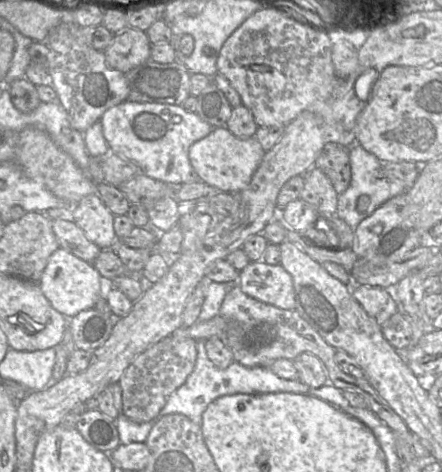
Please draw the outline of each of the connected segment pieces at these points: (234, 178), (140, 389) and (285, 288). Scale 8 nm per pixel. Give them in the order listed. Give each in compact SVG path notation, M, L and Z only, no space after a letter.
M219 127L190 146L189 160L202 182L215 191L238 194L250 183L265 152L255 136L239 138L227 127Z
M170 335L133 360L118 381L122 389L122 411L128 419L135 423L156 419L167 398L182 386L192 373L197 358L196 342L192 338Z
M251 261L239 272L237 284L256 300L281 309L295 309L293 279L280 264Z

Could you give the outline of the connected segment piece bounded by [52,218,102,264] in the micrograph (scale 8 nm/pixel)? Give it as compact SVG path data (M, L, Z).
M53 219L52 229L60 248L88 263L92 264L102 251L86 238L83 230L74 221Z

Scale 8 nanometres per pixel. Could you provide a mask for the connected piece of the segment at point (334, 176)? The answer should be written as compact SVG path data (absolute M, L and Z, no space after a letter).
M334 142L326 143L315 160L314 167L327 175L335 191L340 195L351 181L349 147Z

